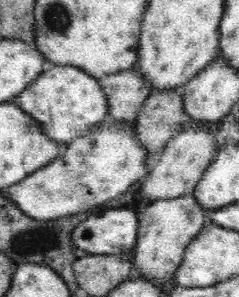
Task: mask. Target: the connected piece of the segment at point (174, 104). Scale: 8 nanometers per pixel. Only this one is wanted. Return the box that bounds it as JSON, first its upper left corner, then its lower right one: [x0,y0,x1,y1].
[135,88,192,155]

